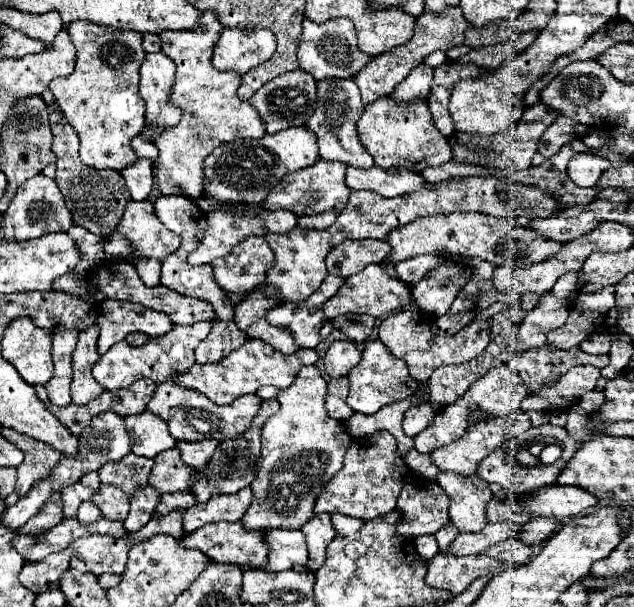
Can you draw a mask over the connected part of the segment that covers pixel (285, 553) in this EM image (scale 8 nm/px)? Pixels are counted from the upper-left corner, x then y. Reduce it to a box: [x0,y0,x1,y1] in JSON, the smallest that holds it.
[238,528,308,572]

